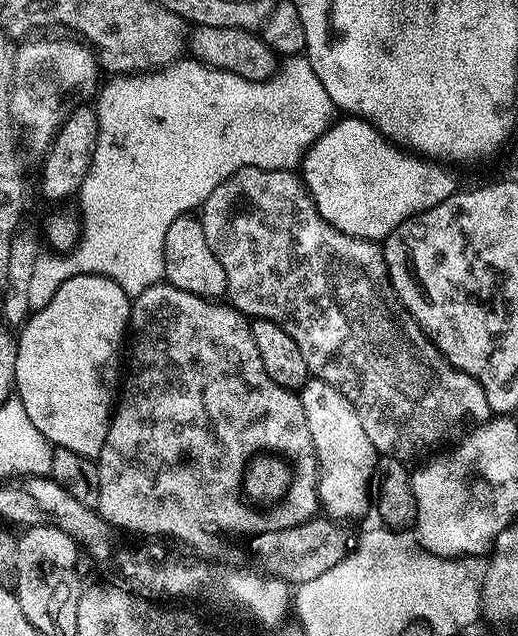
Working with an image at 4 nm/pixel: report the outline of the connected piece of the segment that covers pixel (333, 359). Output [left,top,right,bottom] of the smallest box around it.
[199,167,491,462]

